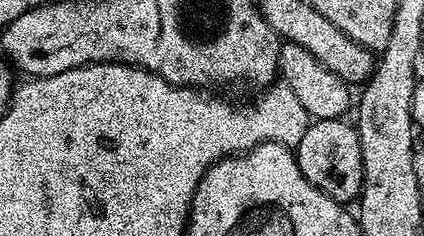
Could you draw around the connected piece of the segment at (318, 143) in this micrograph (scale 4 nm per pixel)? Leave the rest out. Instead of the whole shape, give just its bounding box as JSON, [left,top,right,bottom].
[295,119,363,203]

